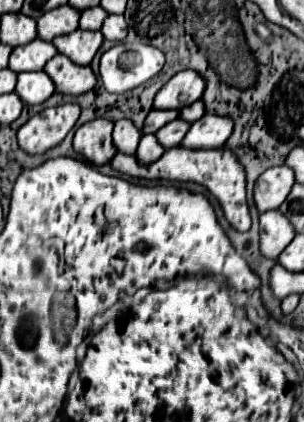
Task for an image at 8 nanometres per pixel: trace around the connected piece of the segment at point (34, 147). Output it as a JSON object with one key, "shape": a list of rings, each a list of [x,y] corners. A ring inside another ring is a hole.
{"shape":[[[66,103],[44,109],[18,131],[18,143],[26,153],[46,153],[56,147],[80,117],[80,105]]]}

